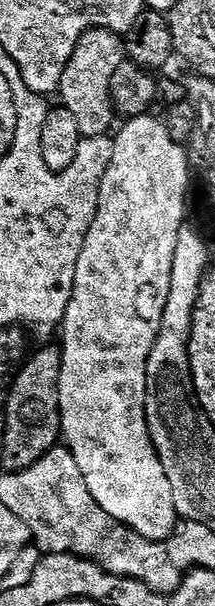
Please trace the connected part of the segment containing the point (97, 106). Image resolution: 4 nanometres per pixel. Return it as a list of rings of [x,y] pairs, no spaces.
[[[90,30],[77,40],[75,51],[71,54],[69,64],[61,76],[61,84],[57,91],[60,103],[72,113],[76,119],[80,137],[104,137],[115,113],[110,108],[109,84],[113,80],[113,72],[121,68],[125,61],[125,42],[112,30]]]

